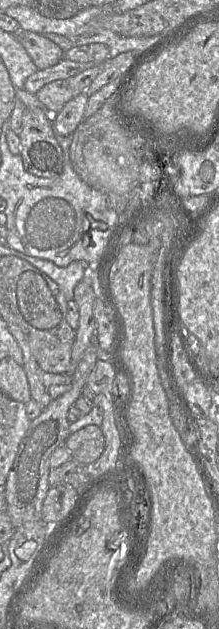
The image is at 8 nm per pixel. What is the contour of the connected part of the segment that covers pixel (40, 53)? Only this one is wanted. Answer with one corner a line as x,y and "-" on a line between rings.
20,31
16,36
38,70
52,67
63,59
63,50
44,35

